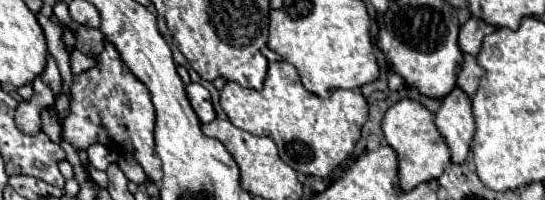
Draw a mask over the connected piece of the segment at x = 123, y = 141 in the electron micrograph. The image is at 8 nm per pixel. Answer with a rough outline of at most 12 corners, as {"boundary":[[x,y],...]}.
{"boundary":[[105,39],[101,65],[73,77],[63,137],[131,151],[153,183],[149,89]]}

